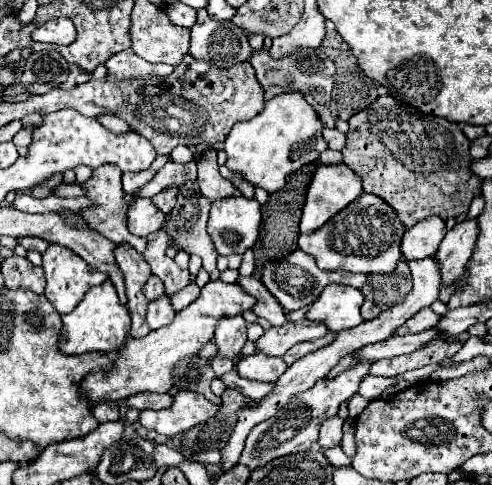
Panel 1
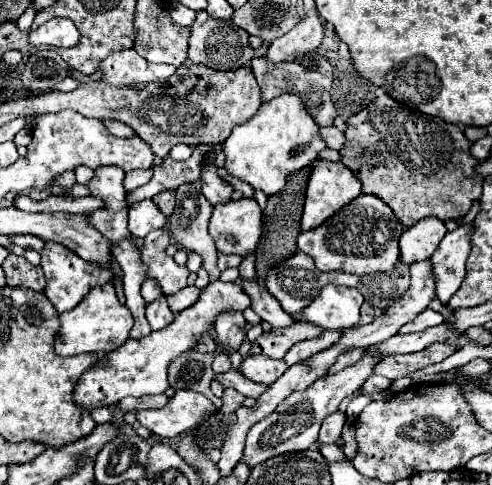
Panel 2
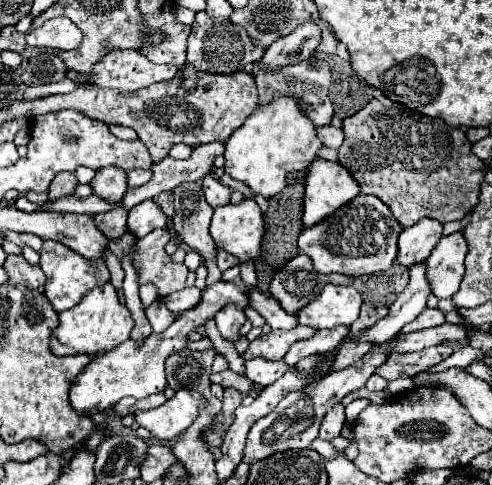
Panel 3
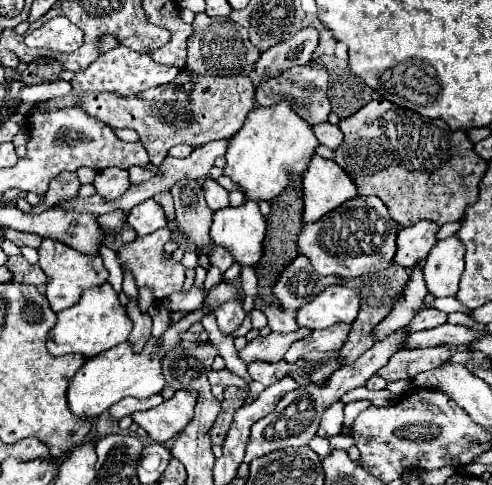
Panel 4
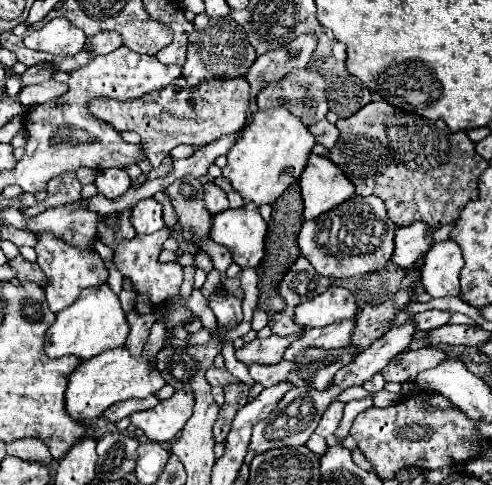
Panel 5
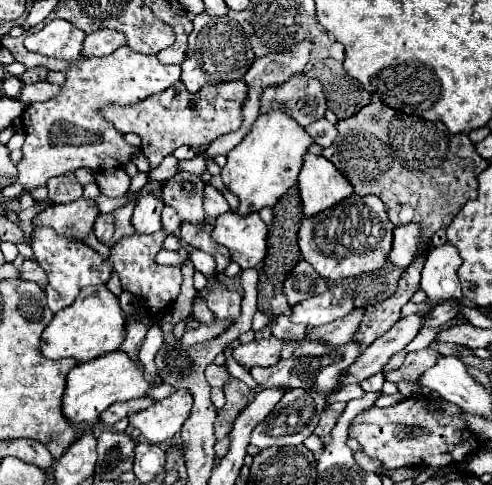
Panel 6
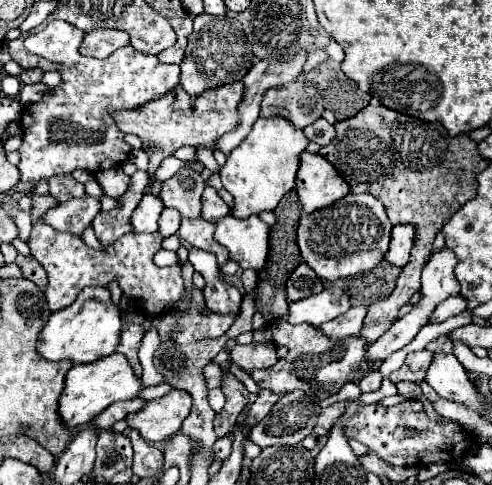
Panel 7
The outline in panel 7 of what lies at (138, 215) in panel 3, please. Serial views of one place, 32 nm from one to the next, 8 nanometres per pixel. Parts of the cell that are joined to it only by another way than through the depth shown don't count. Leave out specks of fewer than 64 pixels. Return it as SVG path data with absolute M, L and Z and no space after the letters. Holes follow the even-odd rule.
M144 194L140 204L136 206L134 214L132 214L132 226L134 226L134 232L158 232L158 218L160 218L160 212L162 212L164 204L158 196L154 194Z

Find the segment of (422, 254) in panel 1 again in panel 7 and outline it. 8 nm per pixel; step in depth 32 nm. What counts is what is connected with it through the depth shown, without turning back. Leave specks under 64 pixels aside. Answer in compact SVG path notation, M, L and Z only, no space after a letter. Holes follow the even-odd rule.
M414 224L394 226L392 228L392 244L390 244L386 260L398 268L404 268L408 264L414 240L416 240L416 226Z

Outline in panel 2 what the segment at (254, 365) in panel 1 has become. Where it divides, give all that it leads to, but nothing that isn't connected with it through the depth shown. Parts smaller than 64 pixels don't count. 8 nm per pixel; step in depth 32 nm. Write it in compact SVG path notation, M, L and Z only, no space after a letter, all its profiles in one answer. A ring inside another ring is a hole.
M248 356L240 364L240 374L262 384L272 384L286 370L284 360L272 360L268 356Z

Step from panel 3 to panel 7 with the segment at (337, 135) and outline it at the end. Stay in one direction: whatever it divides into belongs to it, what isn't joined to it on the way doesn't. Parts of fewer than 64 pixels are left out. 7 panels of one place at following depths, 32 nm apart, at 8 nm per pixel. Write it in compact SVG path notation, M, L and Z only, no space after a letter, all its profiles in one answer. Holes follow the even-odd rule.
M320 118L320 120L312 122L310 126L306 126L306 128L304 128L304 134L306 134L310 140L314 140L316 144L326 146L326 144L330 144L332 138L336 136L336 130L334 130L332 124L328 124L324 118Z

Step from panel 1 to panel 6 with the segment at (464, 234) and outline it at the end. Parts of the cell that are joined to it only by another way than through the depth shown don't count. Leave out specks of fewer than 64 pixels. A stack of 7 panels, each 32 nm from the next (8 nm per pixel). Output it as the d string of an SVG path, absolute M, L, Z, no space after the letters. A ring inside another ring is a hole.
M450 242L434 246L426 252L426 264L422 270L420 288L428 294L428 302L462 296L458 282L460 264L462 258L458 254L458 248L454 248Z

